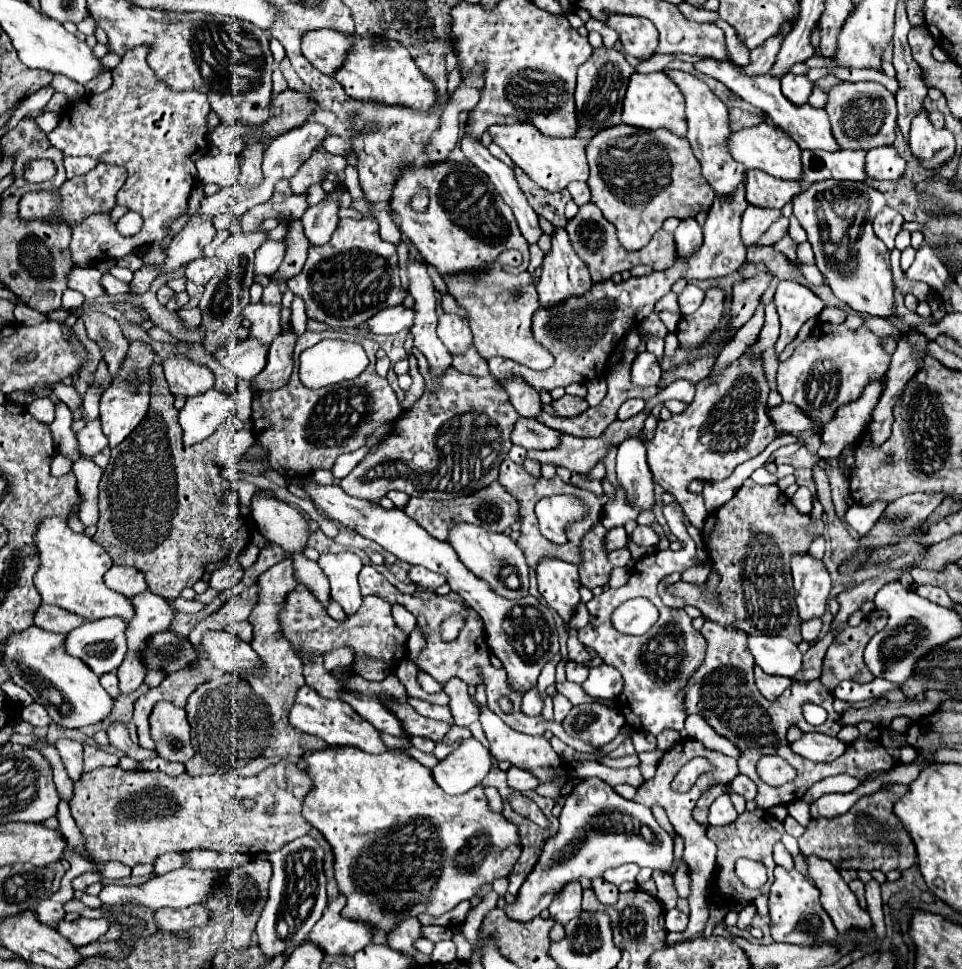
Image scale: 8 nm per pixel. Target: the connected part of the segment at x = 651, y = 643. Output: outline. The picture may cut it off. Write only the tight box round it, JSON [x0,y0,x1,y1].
[578,544,706,734]

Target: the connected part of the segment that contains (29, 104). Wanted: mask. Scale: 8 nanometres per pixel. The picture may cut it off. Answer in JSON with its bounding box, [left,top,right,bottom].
[5,86,52,130]

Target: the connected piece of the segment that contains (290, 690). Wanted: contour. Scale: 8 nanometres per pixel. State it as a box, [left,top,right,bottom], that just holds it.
[184,558,328,776]

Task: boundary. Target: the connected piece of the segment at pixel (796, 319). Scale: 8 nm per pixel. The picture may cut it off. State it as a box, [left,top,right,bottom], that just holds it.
[774,280,826,356]

